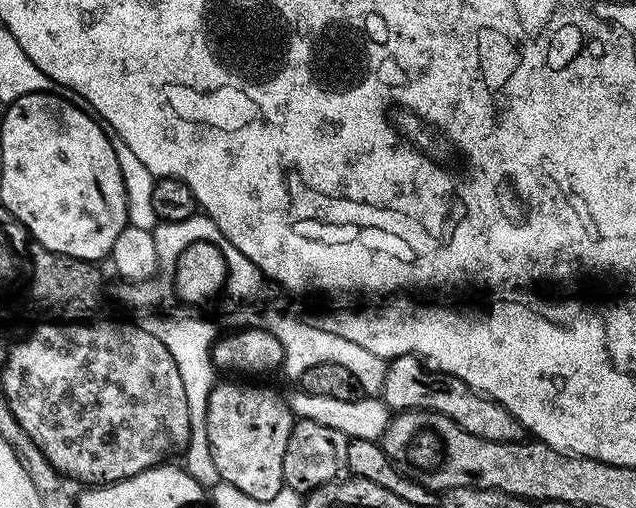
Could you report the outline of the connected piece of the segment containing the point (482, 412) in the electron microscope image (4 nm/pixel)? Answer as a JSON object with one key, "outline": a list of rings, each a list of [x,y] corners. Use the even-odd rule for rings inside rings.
{"outline":[[[412,355],[391,358],[387,367],[382,400],[388,404],[389,410],[433,409],[436,413],[446,415],[446,419],[454,419],[454,423],[458,423],[462,431],[470,431],[470,435],[478,435],[478,439],[490,439],[490,443],[525,440],[526,430],[520,426],[518,419],[514,419],[514,415],[510,415],[510,411],[506,411],[506,407],[474,391],[469,385],[462,383],[462,379],[433,371],[420,358]]]}

